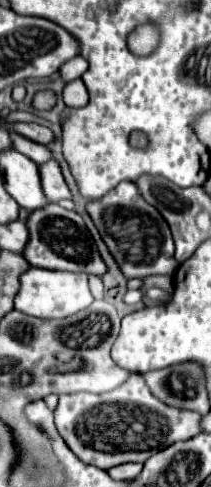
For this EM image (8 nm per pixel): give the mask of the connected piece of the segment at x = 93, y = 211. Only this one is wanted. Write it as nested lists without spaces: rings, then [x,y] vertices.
[[[123,181],[105,197],[89,201],[87,211],[127,279],[143,279],[149,275],[173,275],[177,271],[179,263],[173,257],[175,247],[169,225],[153,205],[143,201],[143,195],[139,193],[135,183]]]

